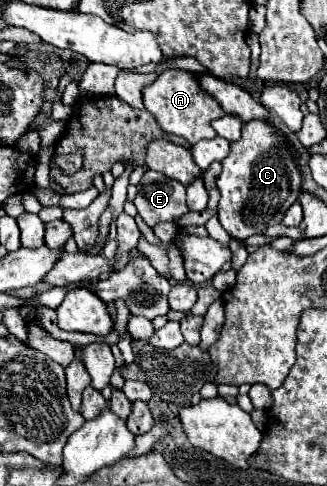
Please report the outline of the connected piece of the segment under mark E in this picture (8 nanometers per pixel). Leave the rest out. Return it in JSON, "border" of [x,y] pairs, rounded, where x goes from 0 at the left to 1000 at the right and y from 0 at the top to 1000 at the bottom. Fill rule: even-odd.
{"border":[[[450,350],[419,387],[419,436],[462,469],[486,457],[541,457],[560,440],[578,436],[566,420],[566,383],[529,366],[498,362],[492,354]]]}

